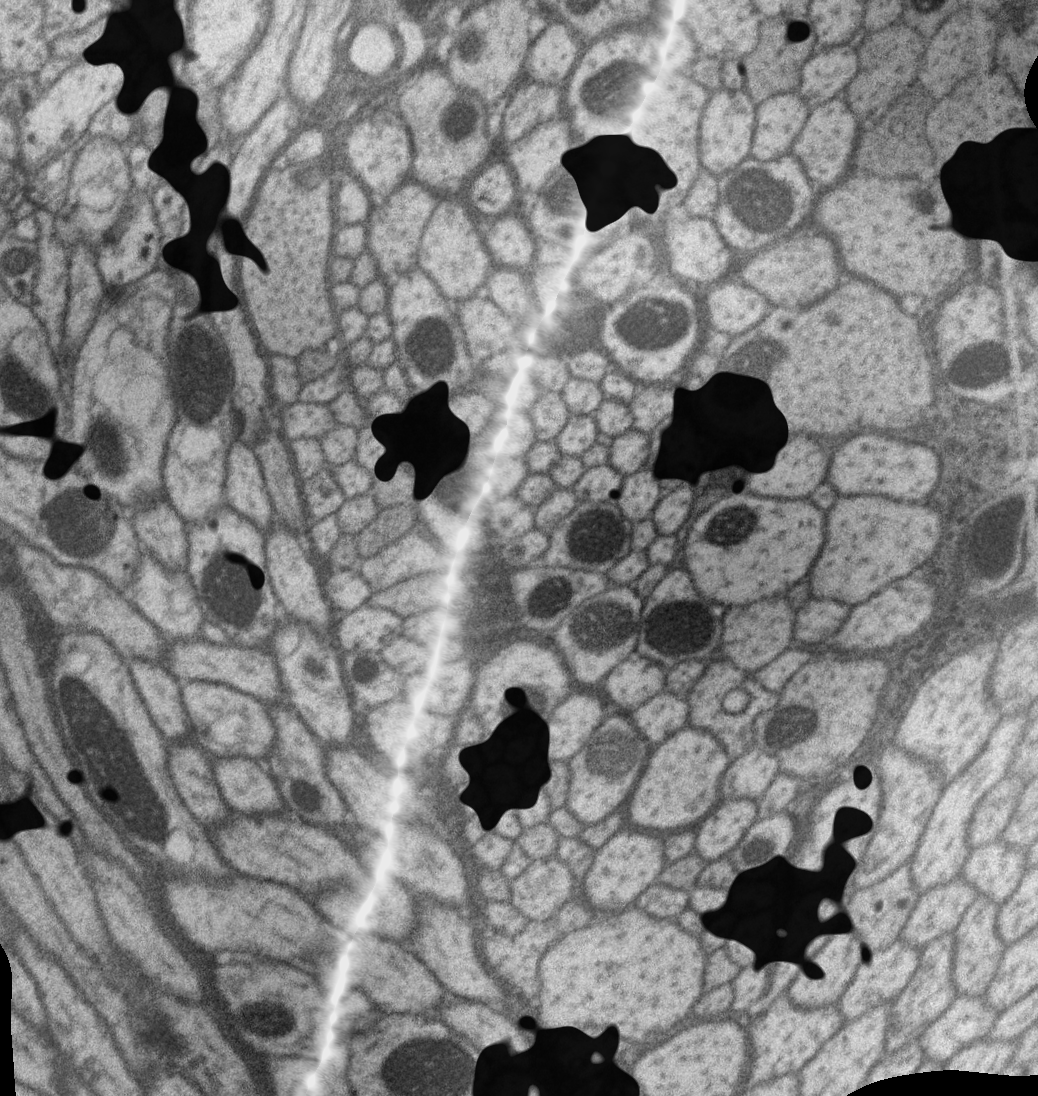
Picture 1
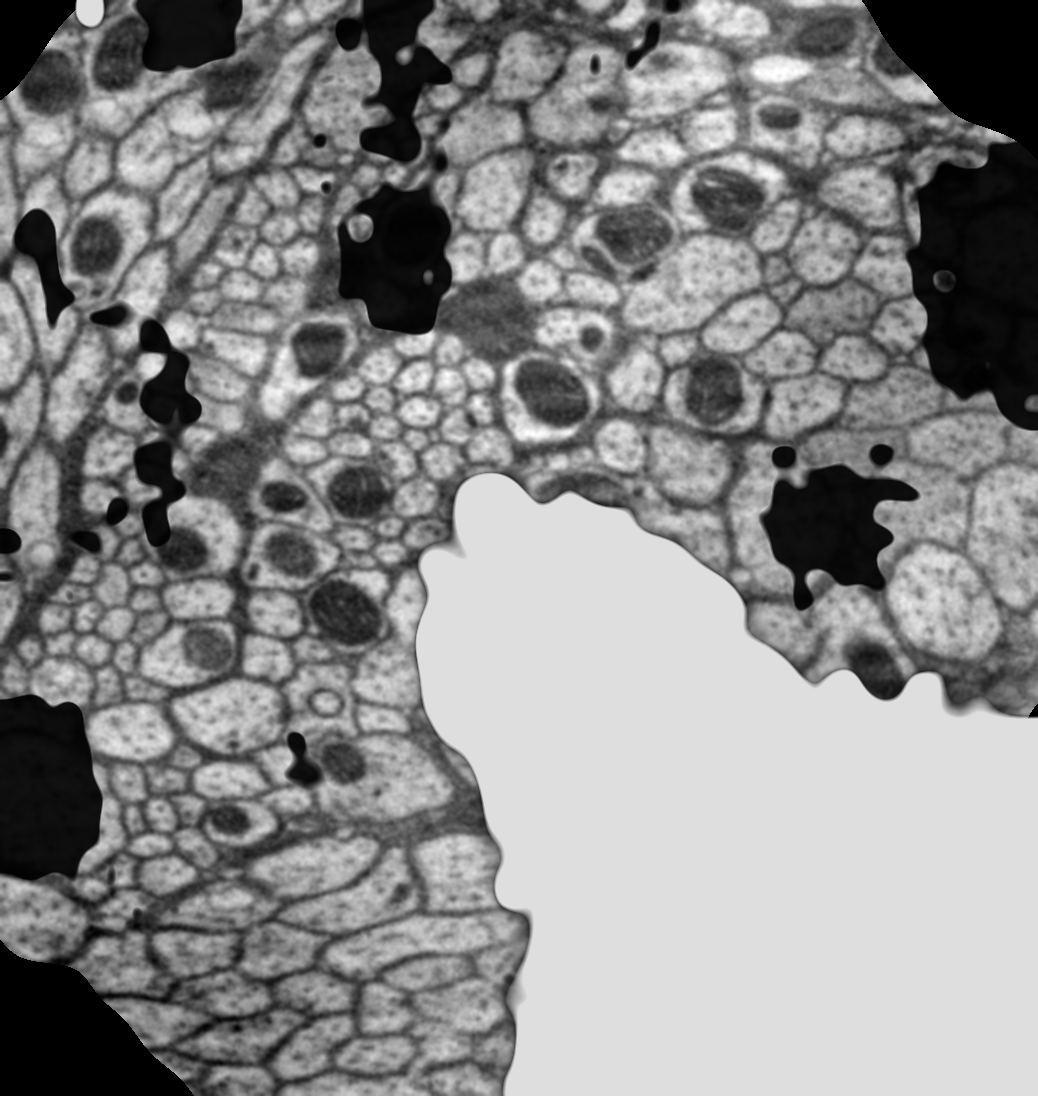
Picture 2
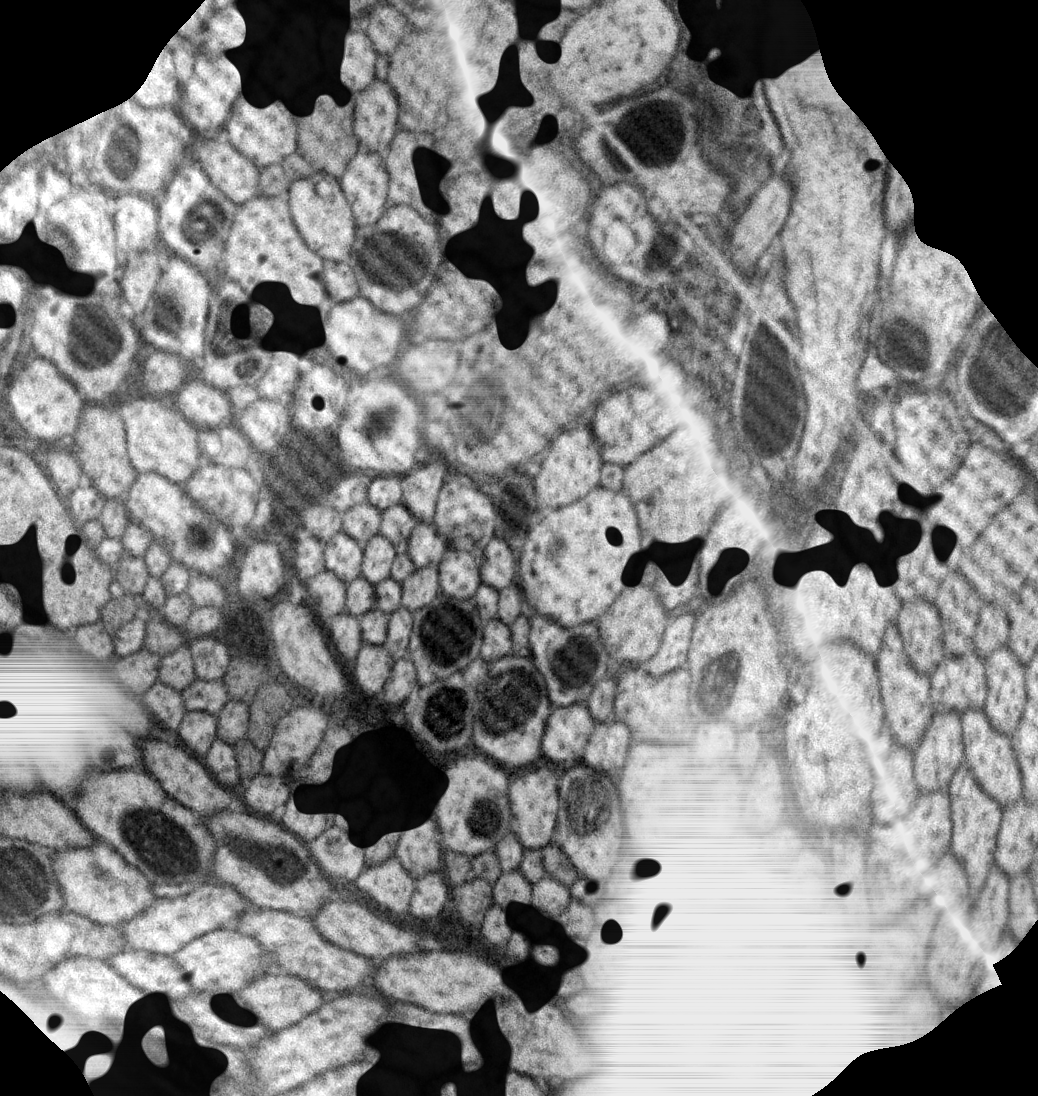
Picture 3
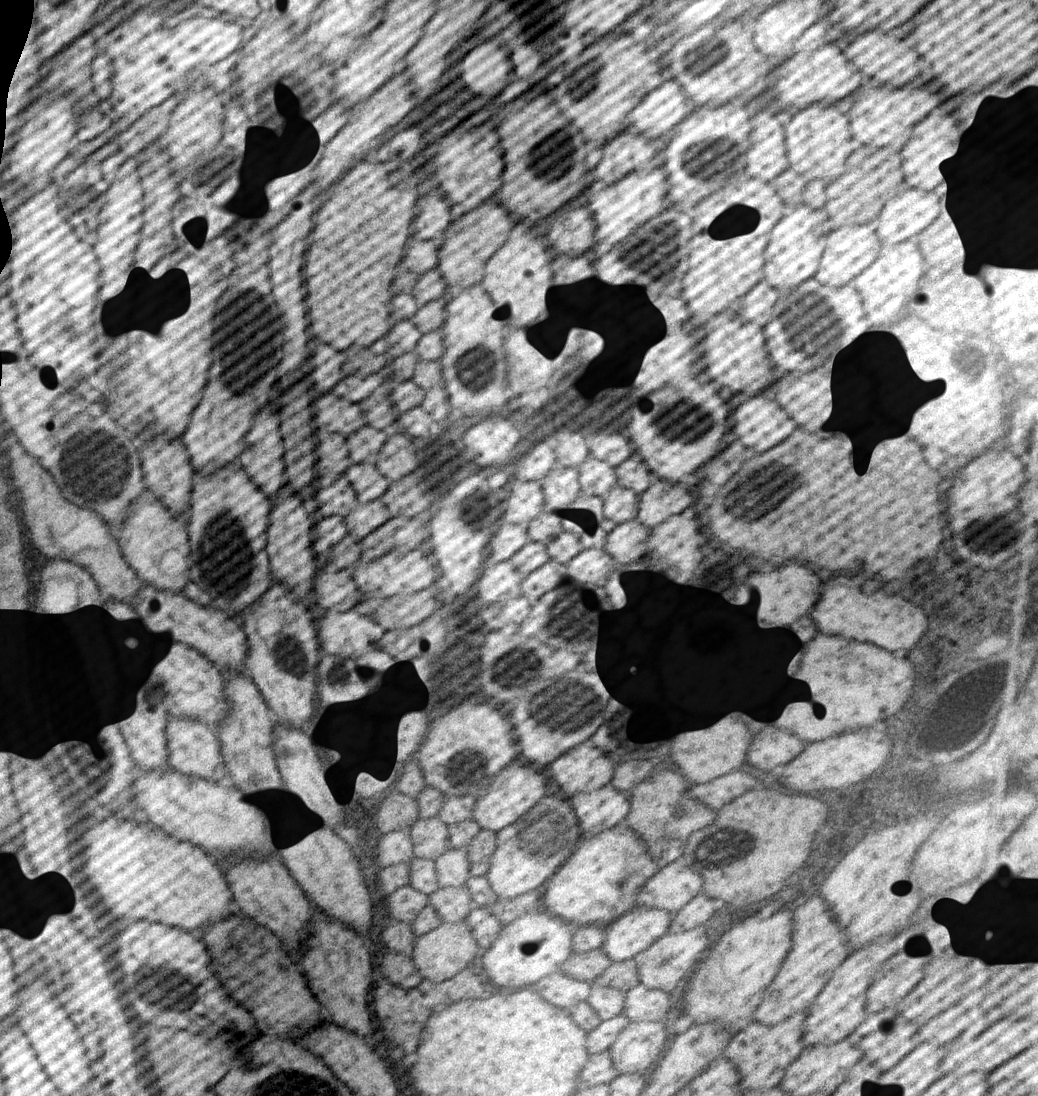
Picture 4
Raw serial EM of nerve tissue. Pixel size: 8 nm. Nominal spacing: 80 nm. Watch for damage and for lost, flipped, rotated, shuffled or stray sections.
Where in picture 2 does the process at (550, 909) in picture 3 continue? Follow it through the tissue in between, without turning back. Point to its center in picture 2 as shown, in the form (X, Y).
(115, 625)

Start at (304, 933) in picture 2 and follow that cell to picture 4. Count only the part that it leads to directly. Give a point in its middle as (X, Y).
(760, 1053)

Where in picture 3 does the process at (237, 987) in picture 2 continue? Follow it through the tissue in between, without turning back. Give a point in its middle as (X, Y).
(923, 840)

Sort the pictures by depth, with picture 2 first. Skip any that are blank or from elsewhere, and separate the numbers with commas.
2, 1, 4, 3

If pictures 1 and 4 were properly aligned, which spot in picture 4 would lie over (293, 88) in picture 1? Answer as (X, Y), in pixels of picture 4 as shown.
(399, 89)

